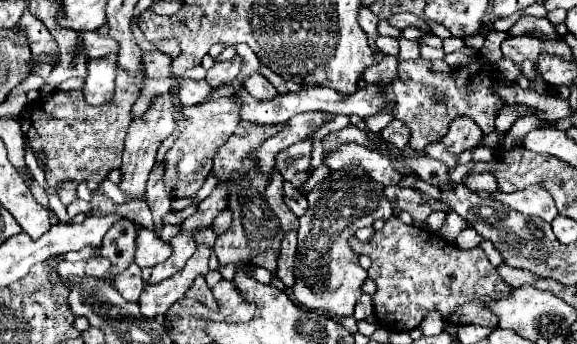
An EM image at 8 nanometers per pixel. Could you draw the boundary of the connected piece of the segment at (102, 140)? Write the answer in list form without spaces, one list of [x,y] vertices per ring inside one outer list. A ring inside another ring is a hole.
[[[118,70],[116,94],[108,106],[88,106],[82,92],[56,90],[40,98],[38,102],[28,104],[16,116],[20,120],[24,146],[34,148],[34,152],[44,152],[46,158],[44,172],[46,172],[48,186],[54,190],[54,194],[60,192],[66,180],[74,180],[76,184],[86,182],[90,192],[94,192],[112,168],[120,168],[124,140],[132,120],[130,108],[136,102],[138,94],[140,94],[140,80],[130,78],[126,72]],[[84,126],[102,126],[102,128],[90,132]]]

